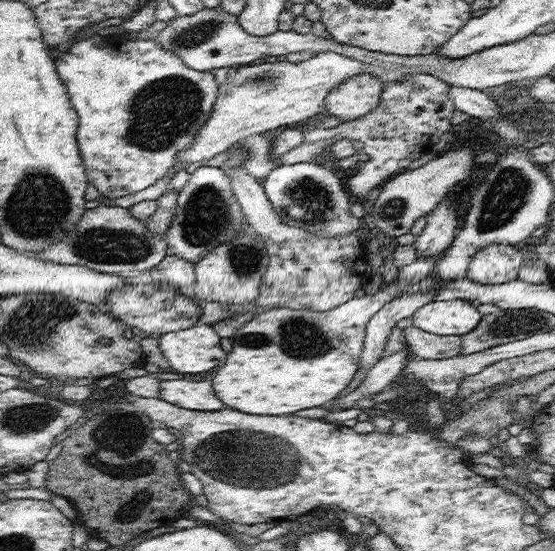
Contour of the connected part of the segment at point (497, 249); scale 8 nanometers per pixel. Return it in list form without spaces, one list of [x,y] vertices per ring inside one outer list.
[[[489,244],[471,256],[467,278],[486,285],[498,285],[519,278],[522,252],[520,247],[507,244]]]

